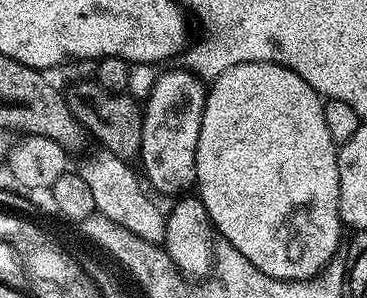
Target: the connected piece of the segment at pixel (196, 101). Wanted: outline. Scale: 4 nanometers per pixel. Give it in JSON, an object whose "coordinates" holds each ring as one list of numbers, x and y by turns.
{"coordinates":[[192,69,169,70,158,73,149,97,144,99,143,140,139,163,145,169,144,181,161,194,180,195,197,180,197,145,207,86]]}

